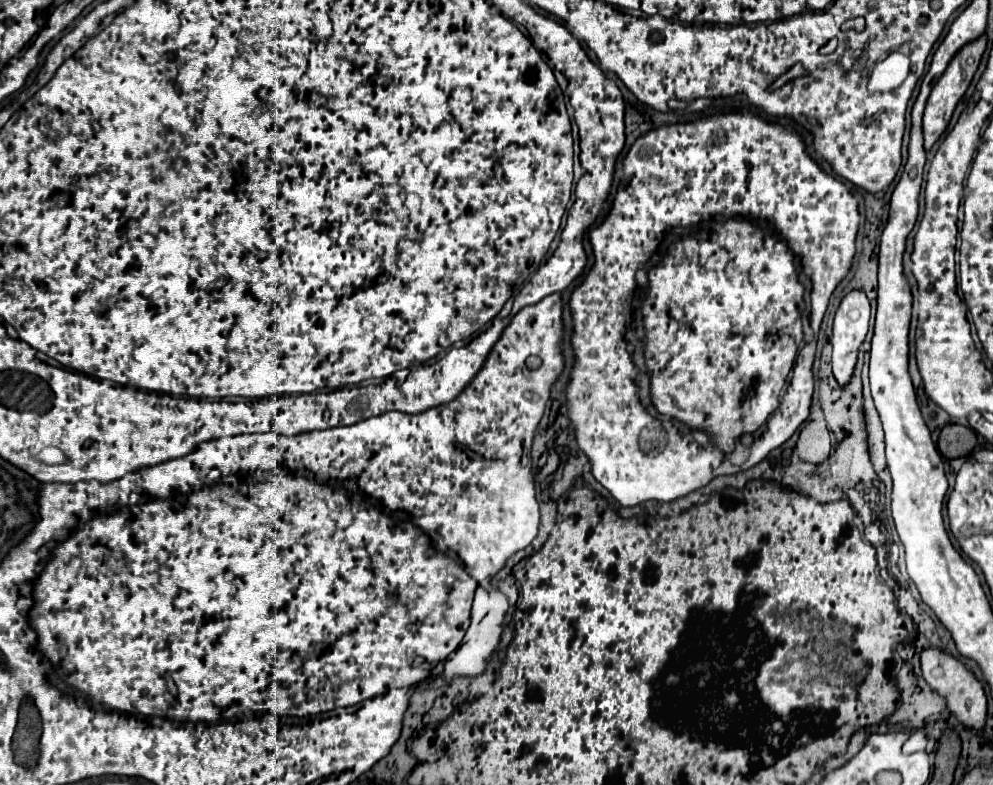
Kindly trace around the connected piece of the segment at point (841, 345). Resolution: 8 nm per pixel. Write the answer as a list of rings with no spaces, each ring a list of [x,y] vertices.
[[[850,292],[834,316],[832,336],[832,372],[840,388],[844,388],[854,372],[858,348],[862,346],[870,320],[870,302],[864,292]]]

